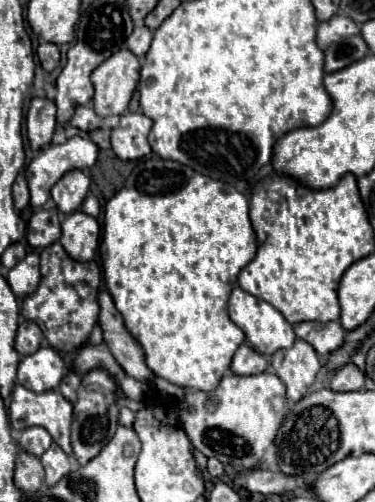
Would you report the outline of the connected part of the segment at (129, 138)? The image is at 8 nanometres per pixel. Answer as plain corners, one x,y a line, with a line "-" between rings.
124,113
120,125
112,131
112,149
120,159
142,159
152,153
148,133
152,121
142,113

